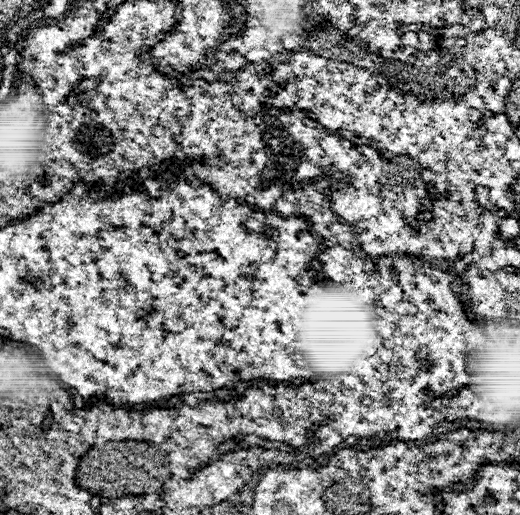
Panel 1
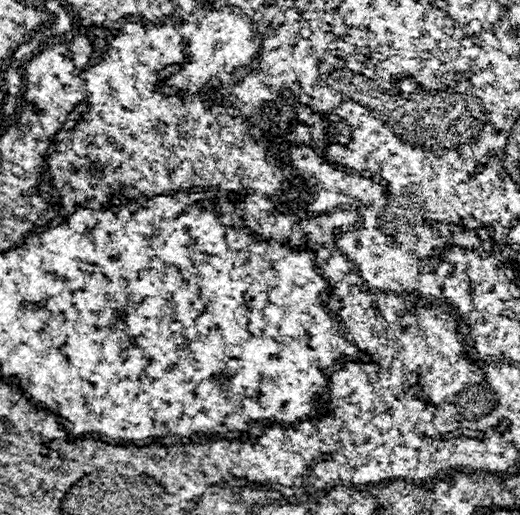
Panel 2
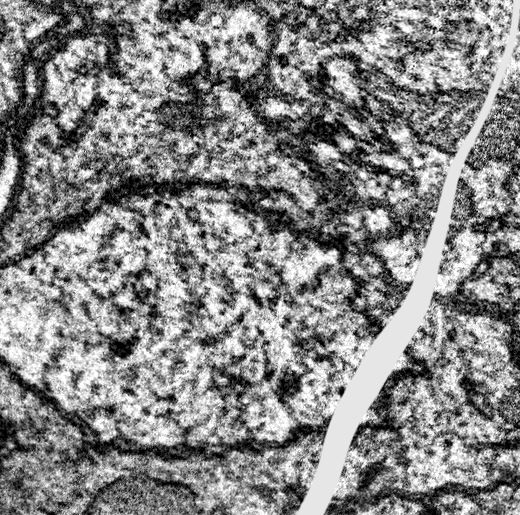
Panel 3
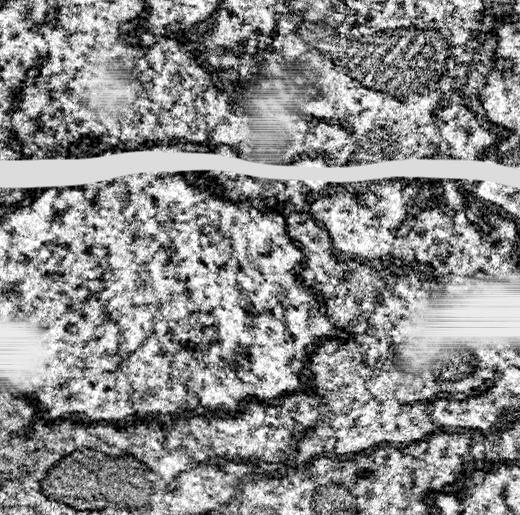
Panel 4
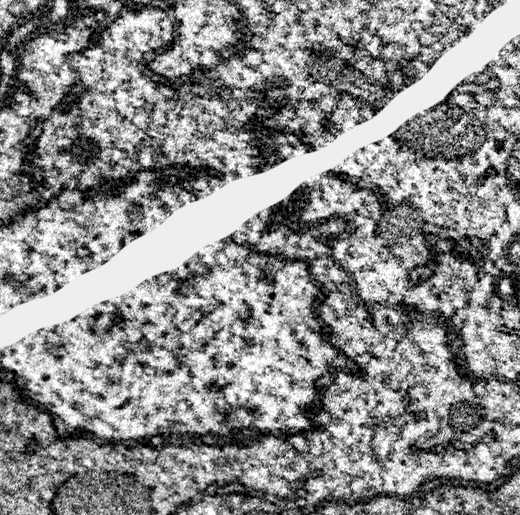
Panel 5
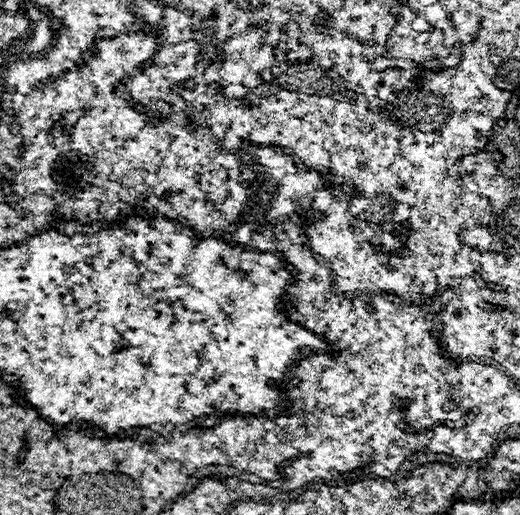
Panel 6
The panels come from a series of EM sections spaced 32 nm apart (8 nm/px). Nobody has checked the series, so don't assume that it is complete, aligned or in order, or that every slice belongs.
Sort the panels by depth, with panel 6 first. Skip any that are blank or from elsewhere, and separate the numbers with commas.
6, 1, 5, 2, 4, 3

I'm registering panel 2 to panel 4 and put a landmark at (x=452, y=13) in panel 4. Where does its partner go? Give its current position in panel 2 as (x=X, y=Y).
(x=492, y=82)

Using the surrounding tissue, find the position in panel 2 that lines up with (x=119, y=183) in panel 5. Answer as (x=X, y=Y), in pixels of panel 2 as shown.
(x=137, y=205)

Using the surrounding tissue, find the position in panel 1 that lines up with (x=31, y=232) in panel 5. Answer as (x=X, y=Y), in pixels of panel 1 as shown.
(x=46, y=227)

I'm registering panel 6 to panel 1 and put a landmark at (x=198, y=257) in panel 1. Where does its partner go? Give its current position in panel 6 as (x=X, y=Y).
(x=174, y=291)

